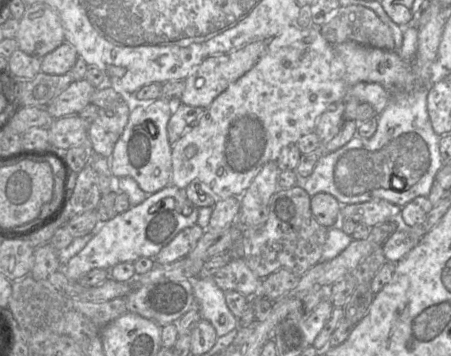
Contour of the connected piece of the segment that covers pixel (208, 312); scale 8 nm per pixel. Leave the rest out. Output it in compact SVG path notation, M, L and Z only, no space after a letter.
M212 277L190 278L195 300L203 319L208 320L221 337L238 328L237 318L226 304L225 292L220 289Z

